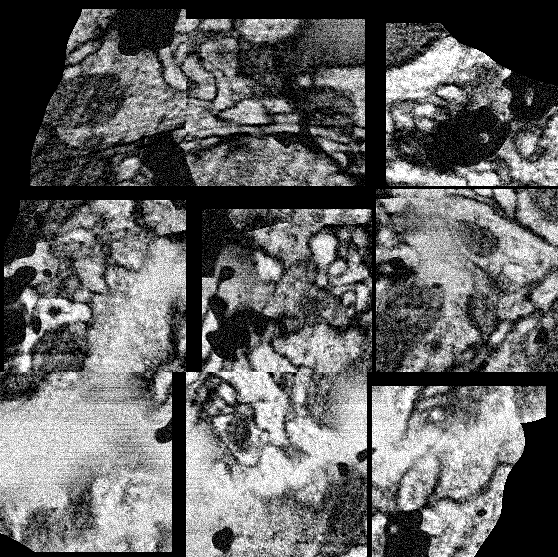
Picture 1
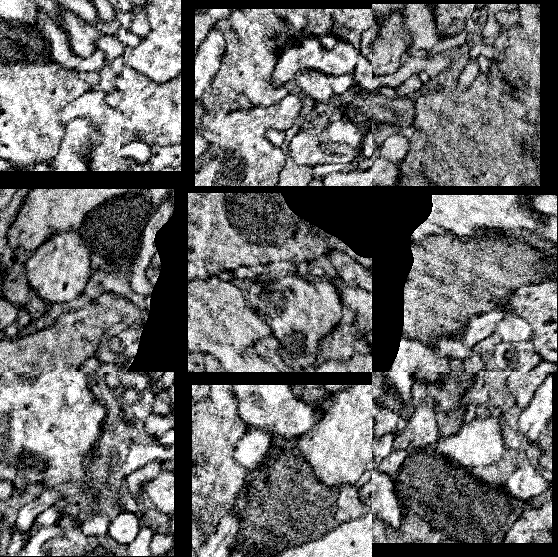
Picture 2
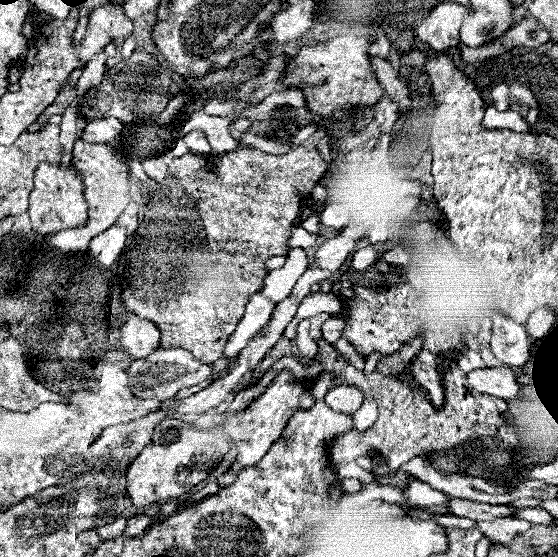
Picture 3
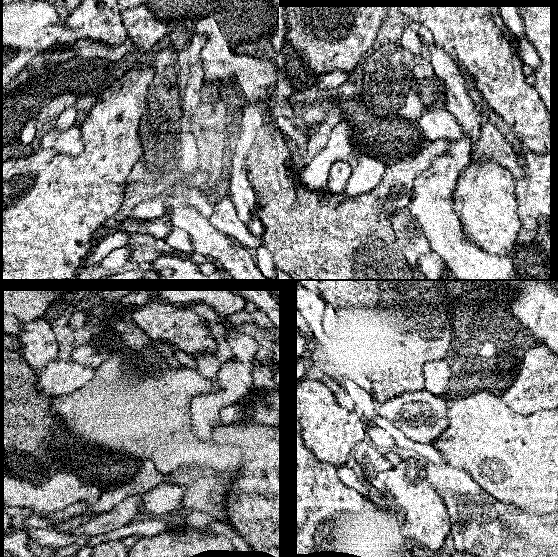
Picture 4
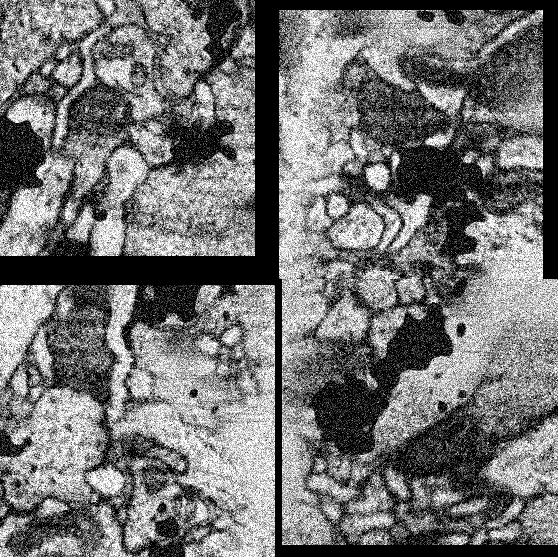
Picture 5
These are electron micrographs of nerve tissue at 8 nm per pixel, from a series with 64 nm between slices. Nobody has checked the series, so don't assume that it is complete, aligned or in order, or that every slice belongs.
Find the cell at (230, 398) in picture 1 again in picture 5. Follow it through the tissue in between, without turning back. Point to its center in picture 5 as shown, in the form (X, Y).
(376, 287)

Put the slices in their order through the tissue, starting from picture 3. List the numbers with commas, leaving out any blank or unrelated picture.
3, 4, 2, 5, 1

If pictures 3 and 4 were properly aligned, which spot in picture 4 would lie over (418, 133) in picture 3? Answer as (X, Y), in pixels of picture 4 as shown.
(152, 140)

